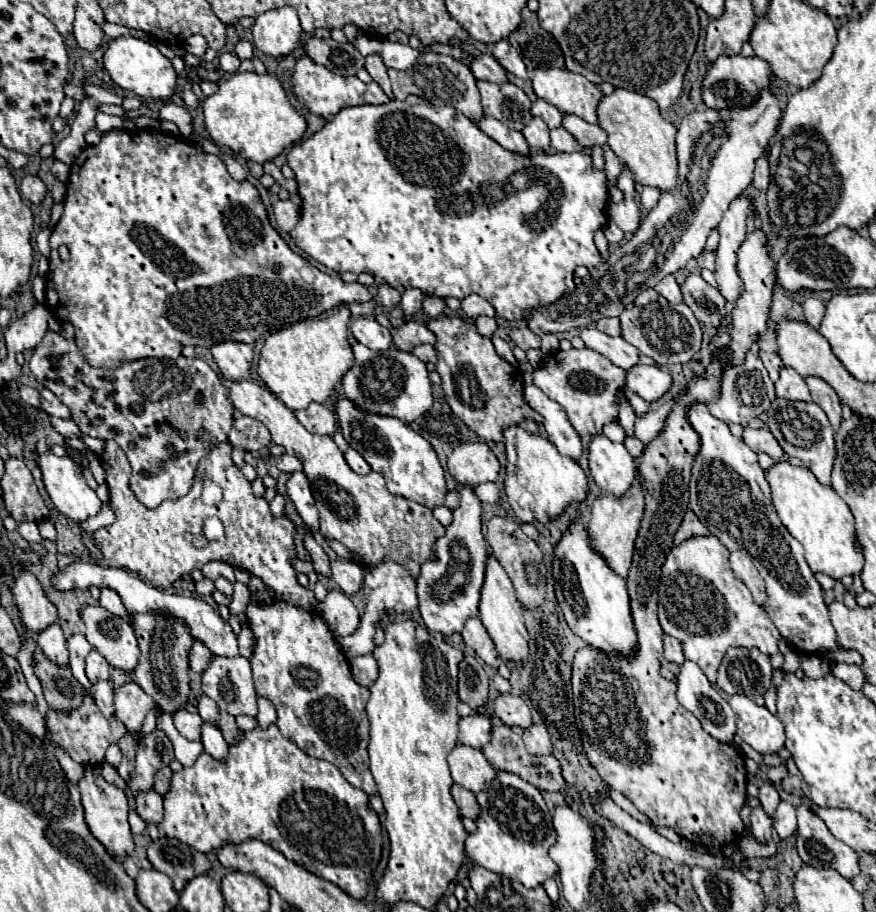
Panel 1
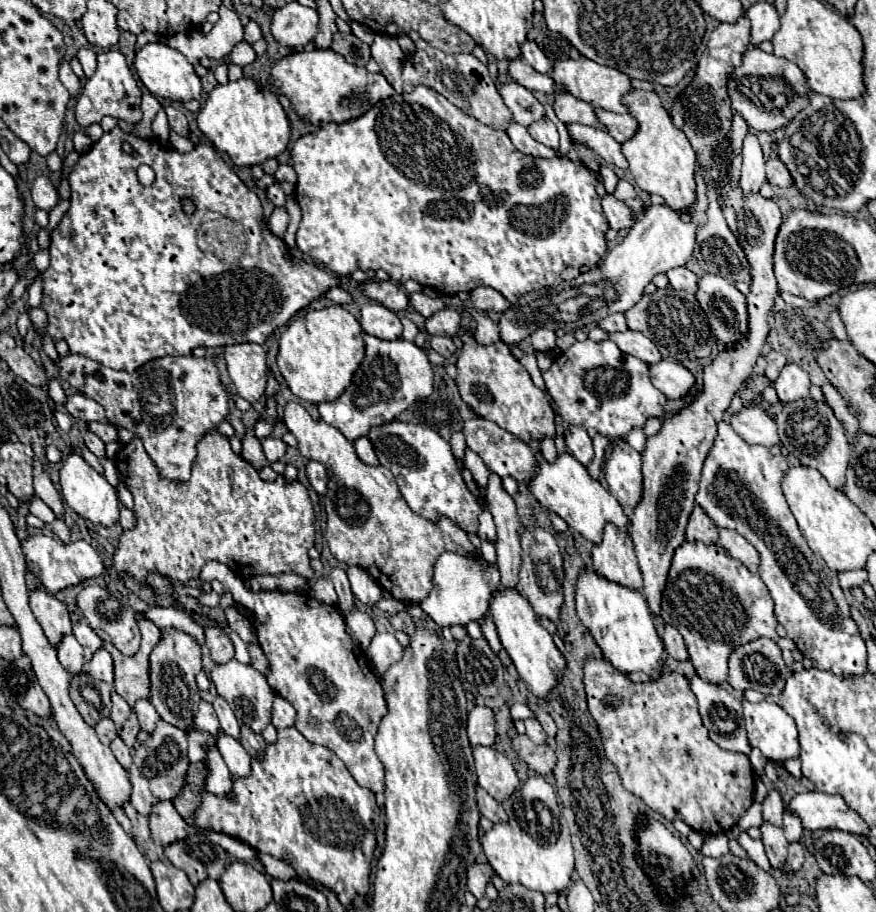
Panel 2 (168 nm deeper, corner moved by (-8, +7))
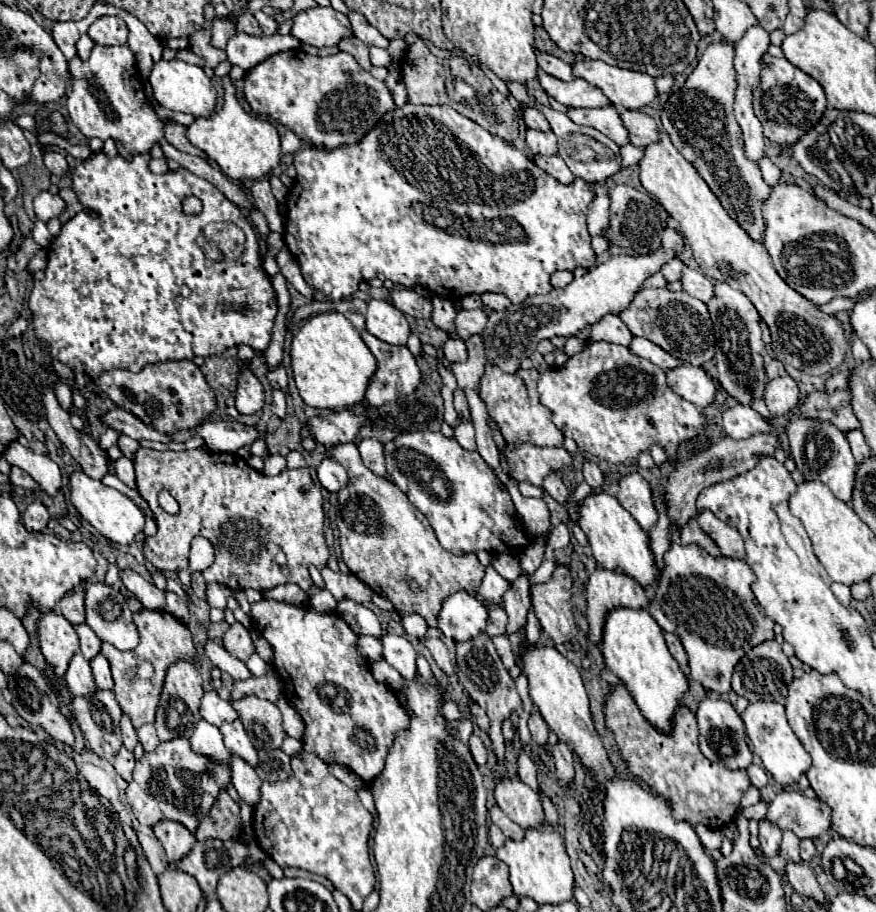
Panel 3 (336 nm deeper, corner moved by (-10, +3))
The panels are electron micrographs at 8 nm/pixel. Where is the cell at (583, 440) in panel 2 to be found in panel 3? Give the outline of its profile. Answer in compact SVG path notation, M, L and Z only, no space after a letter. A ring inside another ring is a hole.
M585 461L583 463L583 477L585 477L585 481L591 489L599 489L605 481L605 477L603 477L603 473L601 473L601 469L595 461Z

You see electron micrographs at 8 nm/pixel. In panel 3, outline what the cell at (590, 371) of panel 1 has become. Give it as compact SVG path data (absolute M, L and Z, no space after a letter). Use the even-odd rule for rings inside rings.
M607 341L587 345L581 353L573 355L559 369L547 369L539 379L539 397L541 403L553 413L551 419L565 437L575 439L577 447L583 453L593 455L597 459L605 459L607 463L615 465L635 465L639 453L649 451L653 445L663 447L669 463L675 465L679 445L705 435L707 425L707 417L699 407L681 399L669 389L669 385L665 383L665 371L661 367L639 355L633 355L629 347Z

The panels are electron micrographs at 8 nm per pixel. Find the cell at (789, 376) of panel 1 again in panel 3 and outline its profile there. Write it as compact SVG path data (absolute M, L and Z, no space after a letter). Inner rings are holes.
M785 375L779 379L773 379L767 383L765 387L765 405L771 411L773 417L779 415L787 415L791 409L795 409L797 401L799 401L799 387L797 383Z

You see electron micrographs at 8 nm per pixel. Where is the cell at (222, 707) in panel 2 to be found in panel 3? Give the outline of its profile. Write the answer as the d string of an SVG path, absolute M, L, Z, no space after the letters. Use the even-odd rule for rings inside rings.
M239 719L233 721L233 723L223 723L223 725L219 727L219 731L221 731L223 741L225 741L225 747L229 749L231 755L249 759L247 763L257 768L257 750L251 745L251 741L249 741L249 737L247 737L247 733L245 733L245 729L243 729L243 723L241 723Z

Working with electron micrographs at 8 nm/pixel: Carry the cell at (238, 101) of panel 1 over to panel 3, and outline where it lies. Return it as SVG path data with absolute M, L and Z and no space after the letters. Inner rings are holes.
M225 79L223 83L225 83L223 109L215 111L215 115L209 119L203 119L203 117L195 119L195 123L187 127L185 135L191 145L199 147L213 161L217 161L217 165L229 179L251 179L251 181L263 179L271 169L279 165L279 159L281 159L279 133L271 121L261 119L257 115L253 117L243 111L243 107L235 97L235 87L231 79Z

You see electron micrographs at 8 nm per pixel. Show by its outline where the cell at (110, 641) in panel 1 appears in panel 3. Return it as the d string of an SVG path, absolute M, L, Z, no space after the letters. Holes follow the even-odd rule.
M105 583L87 585L85 609L87 625L99 635L101 641L115 645L121 651L137 647L137 627L131 619L131 611L125 603L125 597L117 589Z

